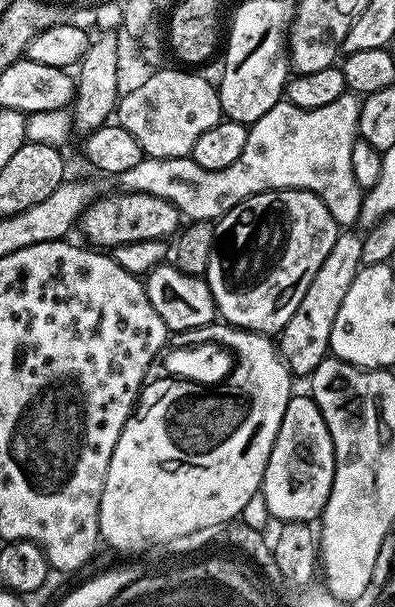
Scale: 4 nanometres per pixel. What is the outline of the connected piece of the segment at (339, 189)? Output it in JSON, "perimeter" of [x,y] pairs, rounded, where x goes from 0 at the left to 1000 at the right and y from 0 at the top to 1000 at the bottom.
{"perimeter":[[[878,155],[851,161],[830,175],[810,175],[800,181],[770,181],[732,168],[706,168],[668,188],[646,204],[630,206],[618,234],[618,247],[608,247],[608,260],[587,267],[587,273],[567,273],[567,280],[516,280],[489,260],[385,260],[370,257],[334,280],[314,280],[304,292],[306,315],[362,316],[395,326],[415,326],[438,336],[473,364],[549,364],[587,339],[597,339],[630,323],[661,316],[689,316],[709,310],[765,310],[775,316],[800,320],[830,339],[830,353],[861,372],[896,372],[911,353],[922,311],[906,305],[896,282],[886,278],[886,255],[896,232],[909,229],[906,181],[911,165],[904,157]]]}

